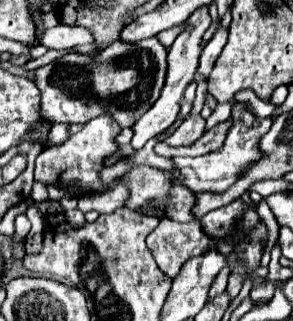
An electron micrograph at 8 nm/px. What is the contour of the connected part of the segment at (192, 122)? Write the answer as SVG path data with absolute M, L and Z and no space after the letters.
M189 115L183 125L167 139L169 145L191 145L195 143L205 129L205 119L201 115Z

